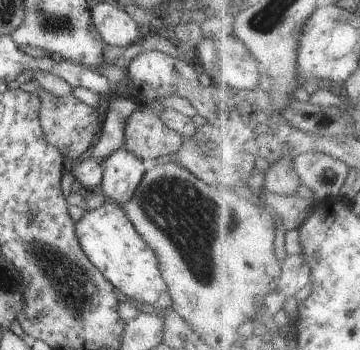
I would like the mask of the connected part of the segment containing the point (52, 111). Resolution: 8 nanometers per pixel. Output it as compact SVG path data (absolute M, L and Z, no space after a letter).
M42 89L38 94L41 102L39 119L46 142L59 148L64 157L74 161L93 145L93 141L102 130L97 109L75 99L73 94L55 96L45 89Z

